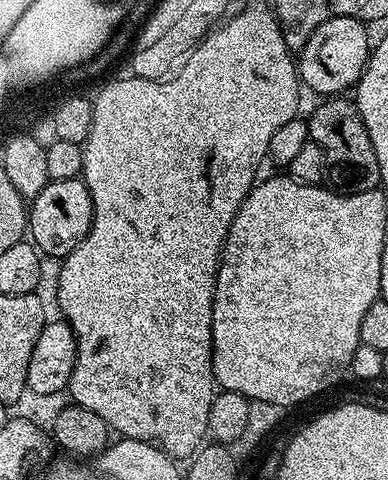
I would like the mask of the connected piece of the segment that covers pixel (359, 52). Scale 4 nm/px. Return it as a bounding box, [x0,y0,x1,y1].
[298,16,370,98]

